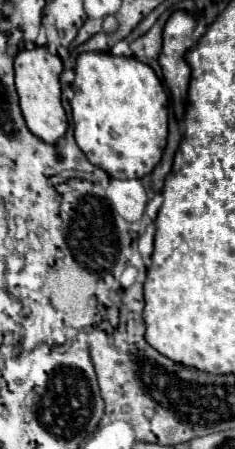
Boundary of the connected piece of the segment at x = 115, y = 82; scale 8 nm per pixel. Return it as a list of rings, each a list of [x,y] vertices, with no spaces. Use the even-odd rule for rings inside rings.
[[[81,53],[75,63],[75,97],[71,101],[75,141],[87,159],[107,171],[113,179],[141,179],[161,161],[167,144],[169,97],[155,71],[135,57],[117,57],[111,53]]]

